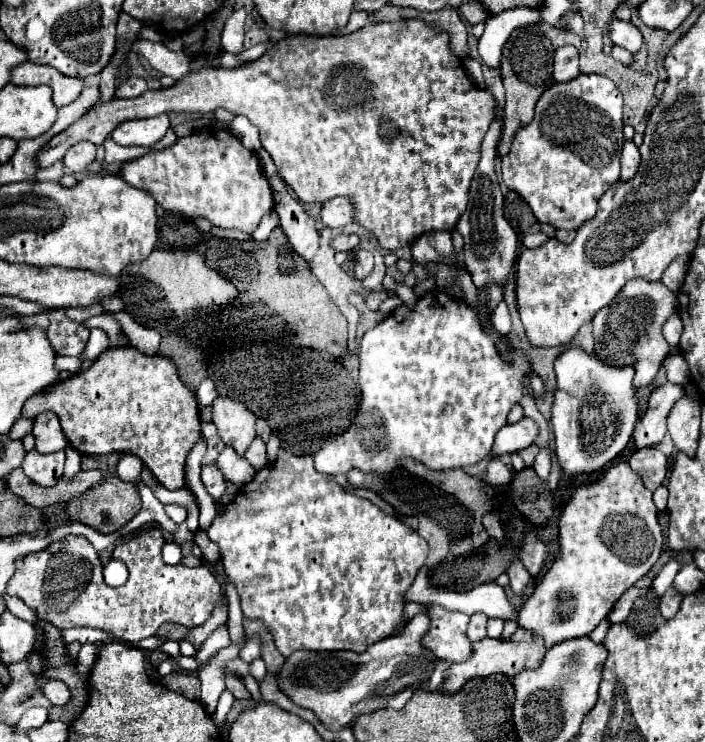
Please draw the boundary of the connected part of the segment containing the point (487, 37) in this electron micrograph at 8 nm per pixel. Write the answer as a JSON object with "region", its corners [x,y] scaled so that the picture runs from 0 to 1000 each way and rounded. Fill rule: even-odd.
{"region":[[[733,9],[713,15],[708,20],[696,20],[688,28],[688,42],[679,53],[679,74],[694,90],[705,90],[711,82],[713,63],[728,42],[739,36],[750,36],[756,31],[767,28],[765,12],[750,9]]]}

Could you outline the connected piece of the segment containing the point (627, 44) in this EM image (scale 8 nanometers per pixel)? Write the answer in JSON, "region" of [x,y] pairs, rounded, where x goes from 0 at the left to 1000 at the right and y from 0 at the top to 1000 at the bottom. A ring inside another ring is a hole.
{"region":[[[872,26],[864,34],[864,50],[872,61],[878,61],[895,71],[904,71],[909,66],[909,42],[892,28]]]}

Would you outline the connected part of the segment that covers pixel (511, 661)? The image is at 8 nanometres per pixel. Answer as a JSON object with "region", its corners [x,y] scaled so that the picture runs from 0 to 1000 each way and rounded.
{"region":[[[756,856],[750,864],[730,864],[730,861],[711,861],[711,858],[705,858],[705,861],[688,858],[688,861],[671,867],[671,883],[660,894],[643,894],[640,896],[640,902],[631,907],[628,929],[634,934],[645,934],[645,931],[651,931],[657,926],[660,918],[674,915],[674,912],[691,912],[696,907],[716,907],[716,910],[728,912],[736,904],[762,902],[770,894],[773,877],[776,877],[776,872],[773,872],[773,867],[762,856]]]}

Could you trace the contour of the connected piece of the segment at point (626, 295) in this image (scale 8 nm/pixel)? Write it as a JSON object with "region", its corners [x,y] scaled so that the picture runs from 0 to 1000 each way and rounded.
{"region":[[[898,376],[892,379],[878,398],[847,425],[841,427],[841,478],[850,481],[850,487],[867,489],[867,492],[895,492],[901,497],[898,522],[906,527],[926,516],[932,500],[938,497],[949,465],[943,462],[943,454],[938,449],[940,435],[949,425],[960,419],[960,398],[949,392],[938,379],[912,379]]]}

